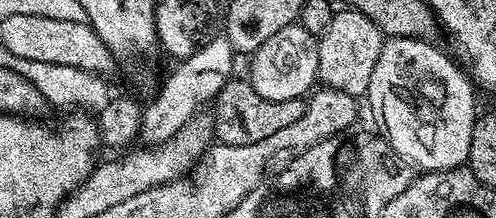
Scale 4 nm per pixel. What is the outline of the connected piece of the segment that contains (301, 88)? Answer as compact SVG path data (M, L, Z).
M293 24L274 32L266 44L257 48L251 55L252 67L246 74L254 92L262 96L262 100L294 100L304 98L317 85L318 72L318 38L302 25Z

